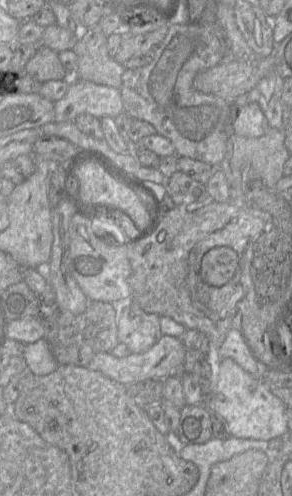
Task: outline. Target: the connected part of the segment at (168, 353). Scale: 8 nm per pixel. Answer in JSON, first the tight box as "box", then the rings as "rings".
{"box":[87,335,187,385],"rings":[[[163,335],[156,344],[143,353],[131,353],[126,357],[116,357],[107,352],[97,353],[87,367],[123,385],[128,385],[146,379],[165,379],[173,375],[178,367],[184,365],[186,351],[187,348],[181,338]]]}

